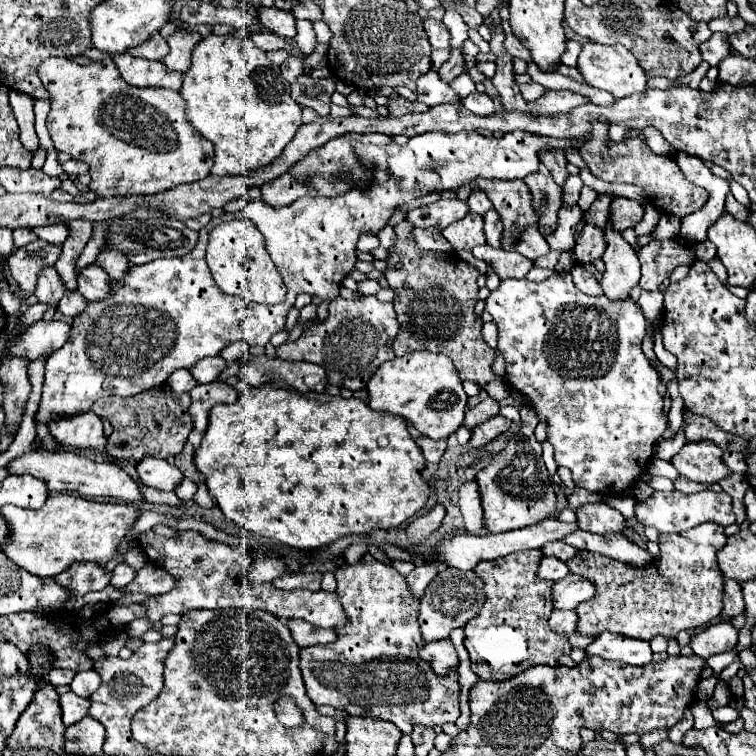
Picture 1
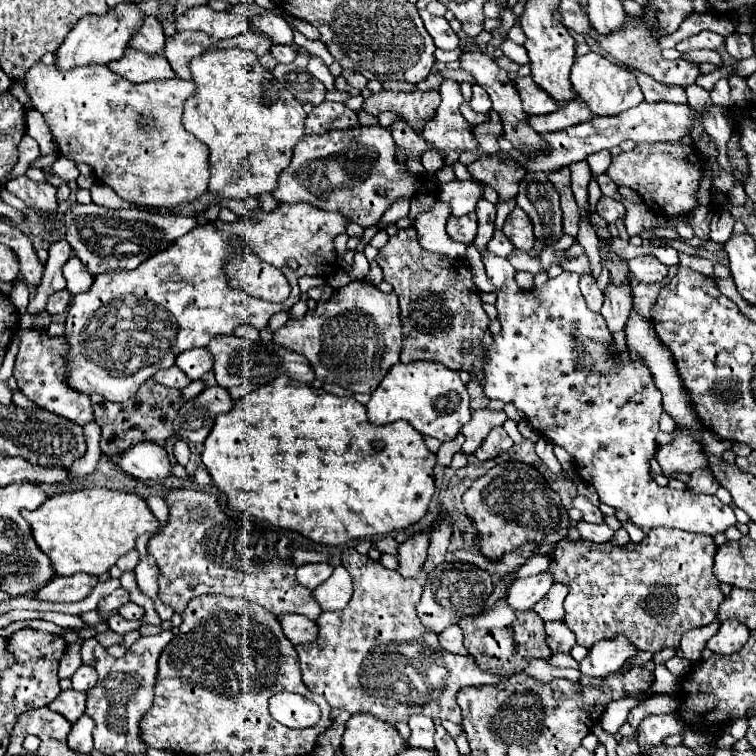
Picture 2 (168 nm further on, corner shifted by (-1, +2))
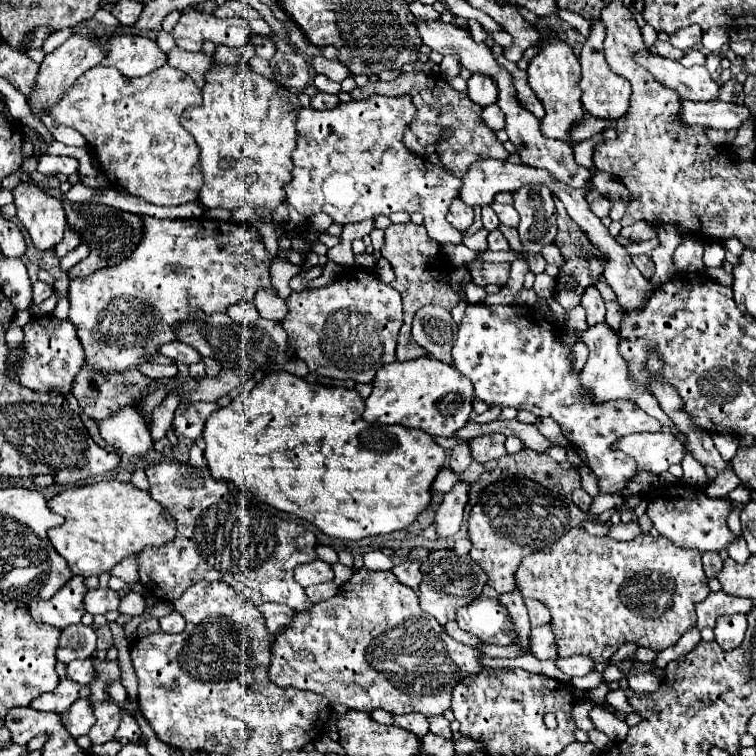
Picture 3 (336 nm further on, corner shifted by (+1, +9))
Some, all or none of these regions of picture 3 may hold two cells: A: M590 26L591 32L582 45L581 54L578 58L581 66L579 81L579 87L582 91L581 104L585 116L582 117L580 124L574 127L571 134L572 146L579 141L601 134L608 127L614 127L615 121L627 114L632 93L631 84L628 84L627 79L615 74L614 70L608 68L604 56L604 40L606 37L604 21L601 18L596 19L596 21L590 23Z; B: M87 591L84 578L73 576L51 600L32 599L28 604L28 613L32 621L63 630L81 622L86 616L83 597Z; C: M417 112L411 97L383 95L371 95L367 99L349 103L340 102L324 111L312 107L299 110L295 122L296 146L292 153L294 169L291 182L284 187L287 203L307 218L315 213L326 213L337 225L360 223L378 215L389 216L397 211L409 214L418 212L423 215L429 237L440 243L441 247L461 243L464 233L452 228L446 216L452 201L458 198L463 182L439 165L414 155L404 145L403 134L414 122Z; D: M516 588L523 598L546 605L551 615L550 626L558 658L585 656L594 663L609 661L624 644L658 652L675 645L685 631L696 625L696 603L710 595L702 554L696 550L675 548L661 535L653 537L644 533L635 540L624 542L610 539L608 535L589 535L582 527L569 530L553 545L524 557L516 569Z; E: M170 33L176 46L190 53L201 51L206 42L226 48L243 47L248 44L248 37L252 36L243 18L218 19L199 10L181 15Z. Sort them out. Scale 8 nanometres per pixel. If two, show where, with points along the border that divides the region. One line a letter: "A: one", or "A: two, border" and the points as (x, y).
A: two, border (585, 114), (591, 114), (599, 119), (614, 121)
B: one
C: one
D: one
E: one

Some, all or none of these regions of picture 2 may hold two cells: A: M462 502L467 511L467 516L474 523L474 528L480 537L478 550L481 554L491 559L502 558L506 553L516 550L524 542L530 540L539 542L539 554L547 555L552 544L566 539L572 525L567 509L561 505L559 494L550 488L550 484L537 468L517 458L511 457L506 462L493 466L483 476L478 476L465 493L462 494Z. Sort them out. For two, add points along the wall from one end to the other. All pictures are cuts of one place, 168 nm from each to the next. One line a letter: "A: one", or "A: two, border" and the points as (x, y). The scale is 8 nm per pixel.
A: one

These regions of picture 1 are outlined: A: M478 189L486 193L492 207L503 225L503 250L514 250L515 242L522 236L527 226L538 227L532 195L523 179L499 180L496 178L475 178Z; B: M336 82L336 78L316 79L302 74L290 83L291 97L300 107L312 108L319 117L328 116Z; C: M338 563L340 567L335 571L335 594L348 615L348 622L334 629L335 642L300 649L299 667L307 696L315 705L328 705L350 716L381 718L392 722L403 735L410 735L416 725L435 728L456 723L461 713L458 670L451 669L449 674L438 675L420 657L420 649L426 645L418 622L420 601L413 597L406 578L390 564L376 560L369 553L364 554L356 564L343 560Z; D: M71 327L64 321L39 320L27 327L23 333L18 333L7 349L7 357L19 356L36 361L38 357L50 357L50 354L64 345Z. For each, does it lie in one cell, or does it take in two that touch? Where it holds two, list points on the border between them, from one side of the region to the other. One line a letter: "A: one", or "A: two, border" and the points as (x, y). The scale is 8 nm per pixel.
A: one
B: one
C: one
D: one

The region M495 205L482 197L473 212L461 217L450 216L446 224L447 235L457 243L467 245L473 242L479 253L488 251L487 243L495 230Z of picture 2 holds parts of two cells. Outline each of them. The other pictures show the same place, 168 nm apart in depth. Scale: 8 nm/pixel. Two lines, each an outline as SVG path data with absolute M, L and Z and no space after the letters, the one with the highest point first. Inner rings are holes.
M482 197L477 201L476 208L474 210L475 215L478 218L478 232L476 234L475 241L473 242L475 248L479 250L479 253L488 251L487 243L490 242L490 237L493 236L495 226L495 206L492 202L488 202L485 197Z
M475 212L465 214L465 216L450 216L446 224L447 235L457 243L471 244L475 241L478 232L478 218Z

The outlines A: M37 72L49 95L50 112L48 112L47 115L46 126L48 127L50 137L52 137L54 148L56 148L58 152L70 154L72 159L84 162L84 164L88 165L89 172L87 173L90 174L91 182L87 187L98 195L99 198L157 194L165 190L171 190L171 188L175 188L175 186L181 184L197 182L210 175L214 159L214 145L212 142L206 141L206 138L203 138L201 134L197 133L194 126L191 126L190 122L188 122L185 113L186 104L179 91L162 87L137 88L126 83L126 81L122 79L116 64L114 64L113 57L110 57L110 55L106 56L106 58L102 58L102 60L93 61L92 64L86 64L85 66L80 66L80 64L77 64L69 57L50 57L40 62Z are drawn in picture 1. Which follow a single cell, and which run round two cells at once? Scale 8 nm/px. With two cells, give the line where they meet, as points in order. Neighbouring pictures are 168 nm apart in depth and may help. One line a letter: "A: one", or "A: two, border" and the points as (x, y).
A: one

